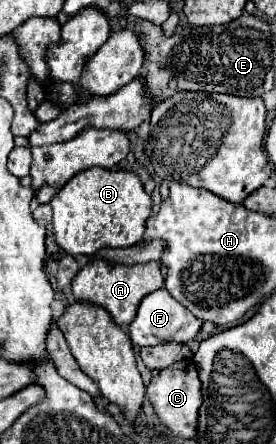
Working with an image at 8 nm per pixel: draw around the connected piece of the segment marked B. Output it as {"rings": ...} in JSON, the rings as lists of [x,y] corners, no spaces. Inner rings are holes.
{"rings":[[[93,166],[73,176],[53,198],[55,242],[71,256],[95,254],[99,248],[129,248],[141,242],[145,220],[151,214],[151,198],[135,172],[105,170]]]}

